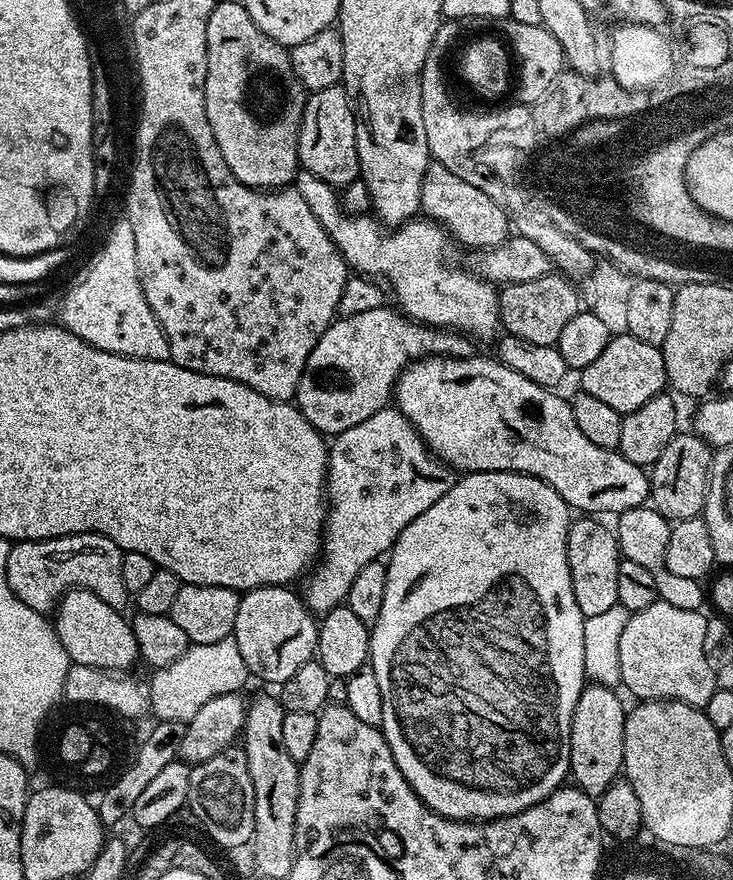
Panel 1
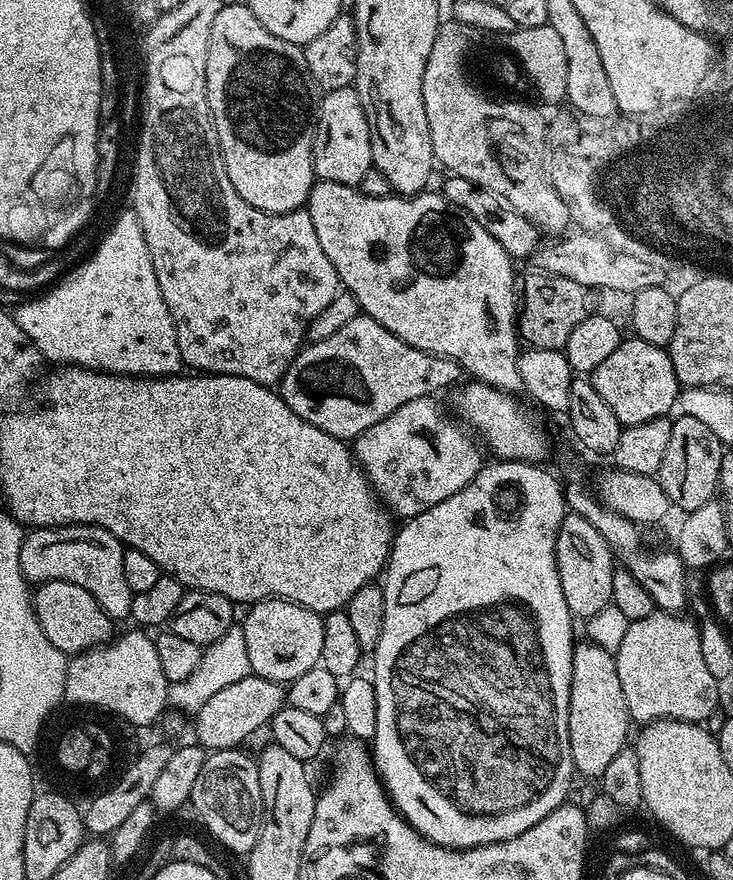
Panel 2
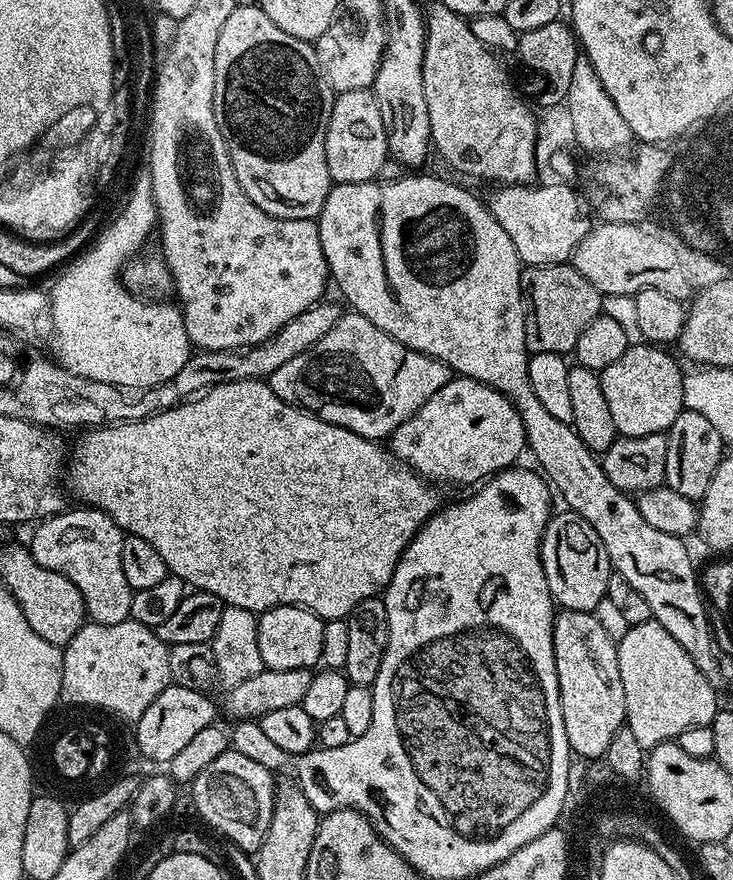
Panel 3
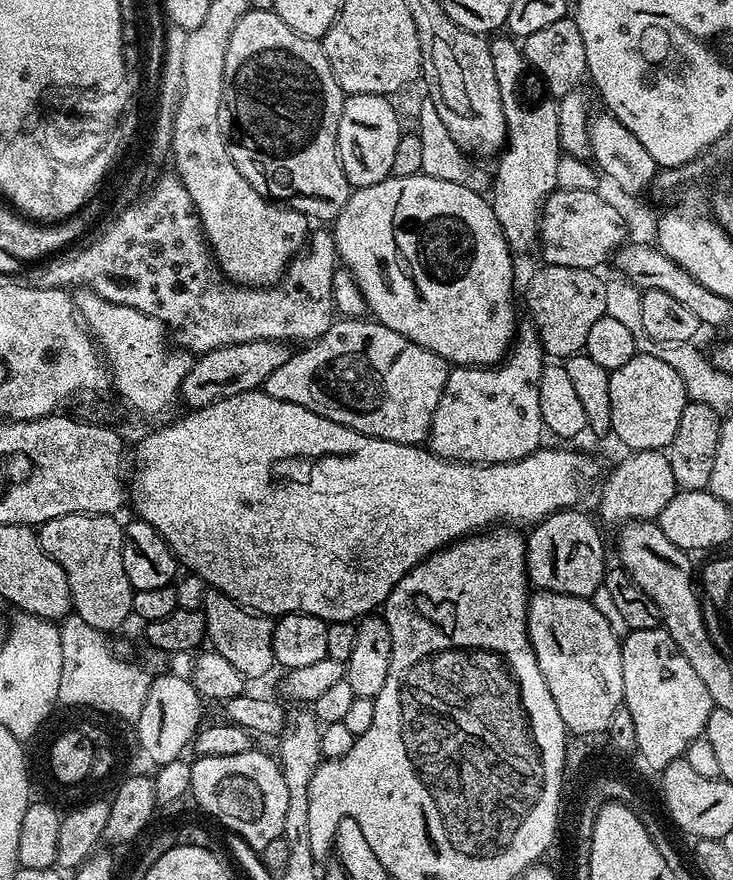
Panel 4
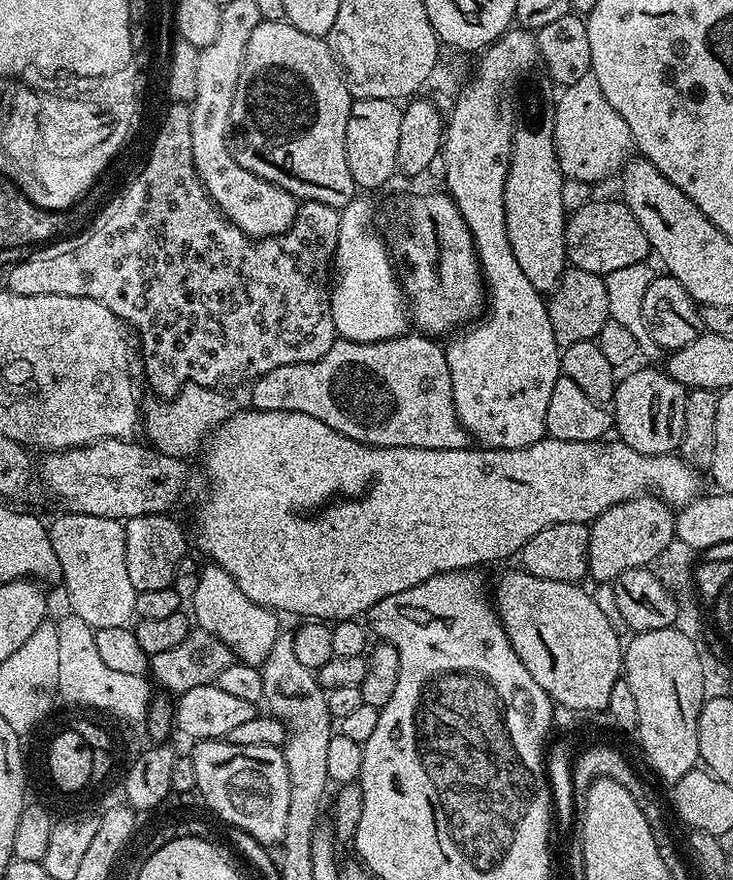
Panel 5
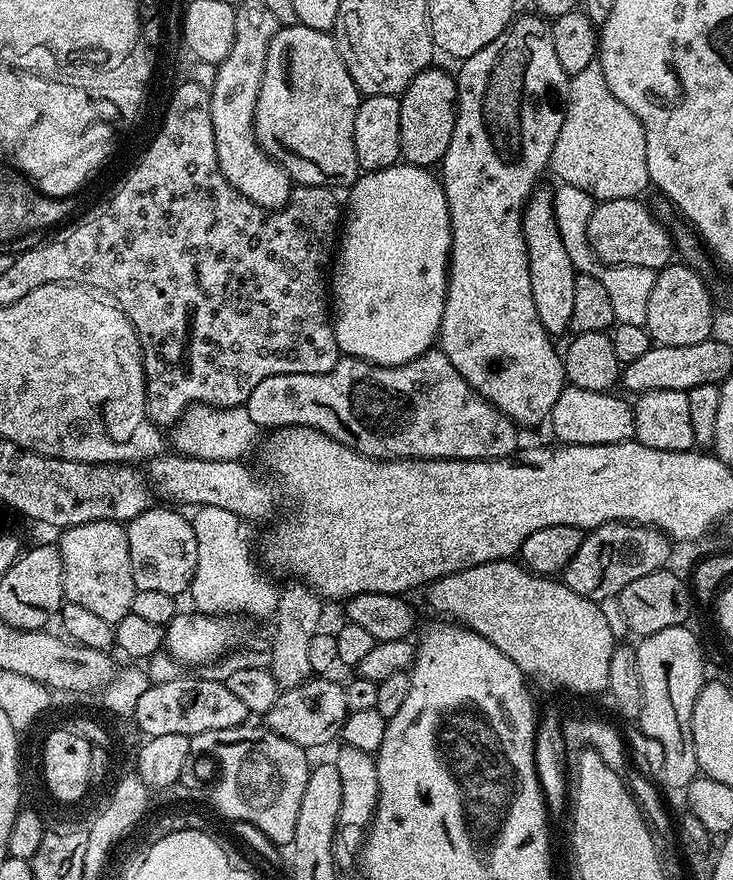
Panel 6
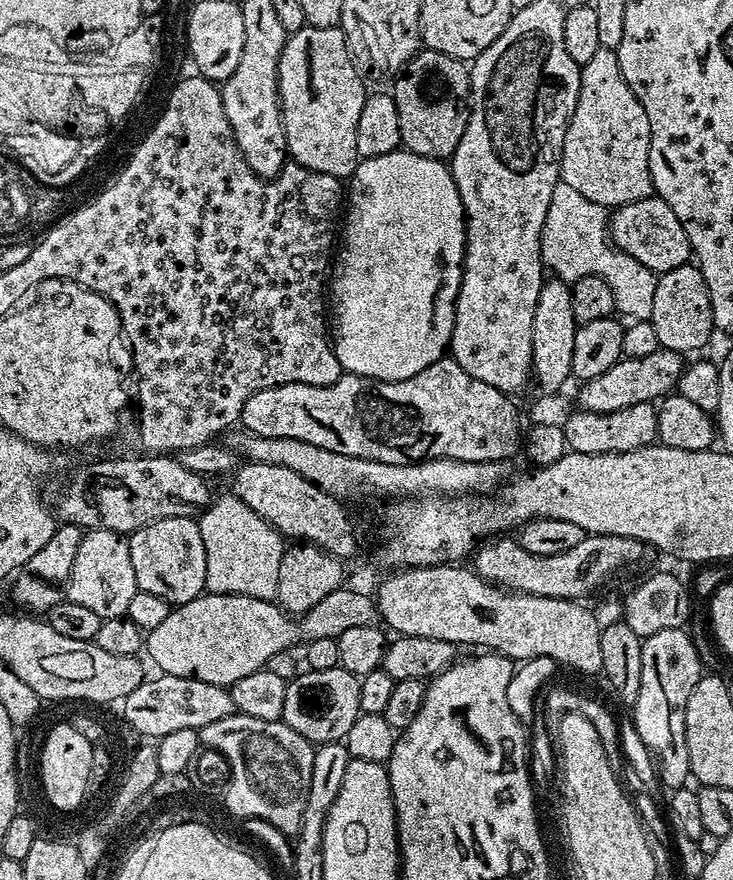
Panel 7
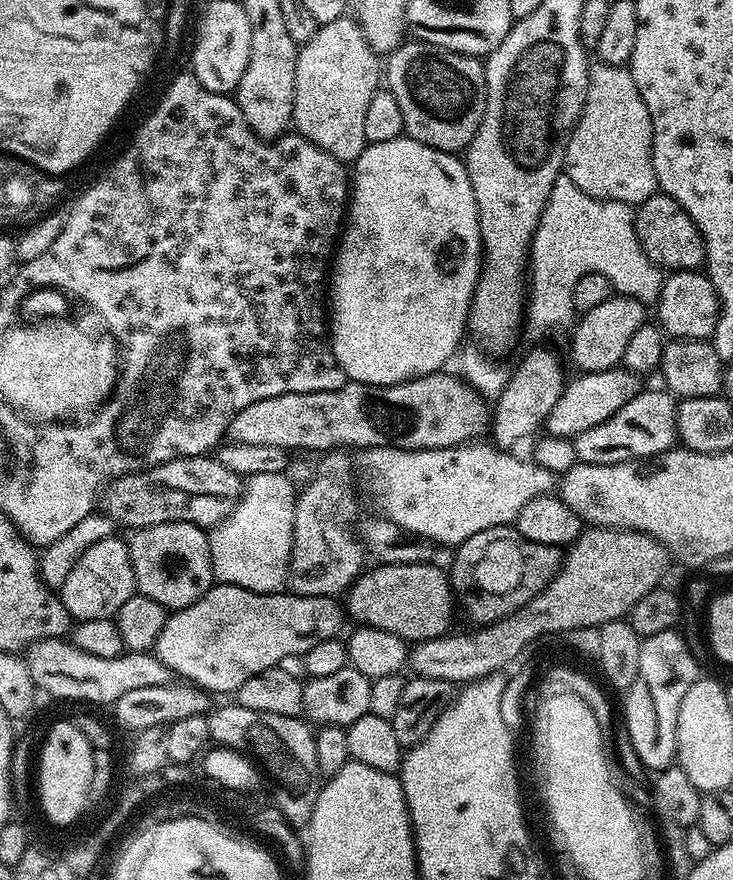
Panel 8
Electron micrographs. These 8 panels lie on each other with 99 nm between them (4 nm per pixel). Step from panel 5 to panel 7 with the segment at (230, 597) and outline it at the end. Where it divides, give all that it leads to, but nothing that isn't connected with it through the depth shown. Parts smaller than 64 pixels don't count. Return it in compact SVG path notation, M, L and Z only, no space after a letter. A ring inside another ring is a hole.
M231 494L219 496L217 495L198 516L202 542L206 546L205 589L214 594L238 594L275 601L278 590L278 565L282 562L282 554L286 547L285 537L275 528L271 528L261 516L254 514L254 510L250 510L250 506L246 506L246 502L242 502L238 497Z

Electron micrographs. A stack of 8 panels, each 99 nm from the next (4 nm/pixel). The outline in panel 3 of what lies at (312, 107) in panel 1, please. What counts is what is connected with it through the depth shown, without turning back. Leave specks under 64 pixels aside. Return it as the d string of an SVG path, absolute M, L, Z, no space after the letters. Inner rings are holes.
M363 88L339 93L332 101L330 126L326 126L326 166L332 181L337 184L366 184L375 181L389 158L388 135L382 122L382 110L378 110L378 102L372 91Z

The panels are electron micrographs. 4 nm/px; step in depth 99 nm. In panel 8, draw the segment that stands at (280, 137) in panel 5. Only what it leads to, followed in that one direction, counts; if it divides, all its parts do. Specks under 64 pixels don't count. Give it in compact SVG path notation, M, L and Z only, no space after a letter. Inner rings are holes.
M342 15L334 22L319 25L314 38L299 45L294 70L292 124L299 135L326 150L326 154L345 162L355 162L368 144L366 110L370 106L370 98L374 98L377 88L382 84L382 60L372 49L372 43L364 36L359 23L355 19L348 19L347 15Z

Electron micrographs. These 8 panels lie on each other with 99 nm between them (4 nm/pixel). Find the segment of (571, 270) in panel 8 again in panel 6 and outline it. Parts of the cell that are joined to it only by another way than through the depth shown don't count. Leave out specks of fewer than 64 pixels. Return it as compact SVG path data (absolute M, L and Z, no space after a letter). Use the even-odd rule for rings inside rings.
M561 183L558 188L552 192L554 218L558 222L558 234L562 234L562 244L566 246L566 254L570 254L570 262L574 262L577 273L598 278L598 282L606 286L606 294L610 294L610 306L614 306L614 314L619 323L644 326L650 290L656 288L657 269L604 264L594 254L588 241L588 223L594 207L593 198L577 186Z

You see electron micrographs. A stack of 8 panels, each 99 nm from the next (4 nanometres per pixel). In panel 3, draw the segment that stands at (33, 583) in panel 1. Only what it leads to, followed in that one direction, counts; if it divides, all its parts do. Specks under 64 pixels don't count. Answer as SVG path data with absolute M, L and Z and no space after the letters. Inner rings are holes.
M87 506L75 507L69 507L59 516L41 519L35 525L36 533L30 541L32 556L38 562L38 566L46 566L46 570L54 570L70 578L70 582L78 586L78 590L84 595L86 612L92 622L120 623L130 617L130 602L134 591L130 582L126 582L126 574L122 570L122 542L126 533L102 509Z

